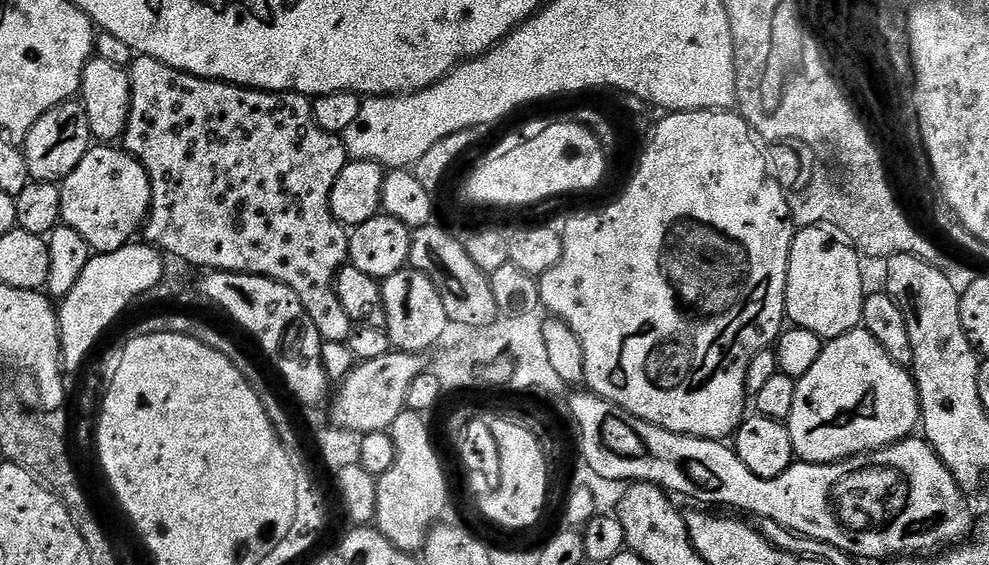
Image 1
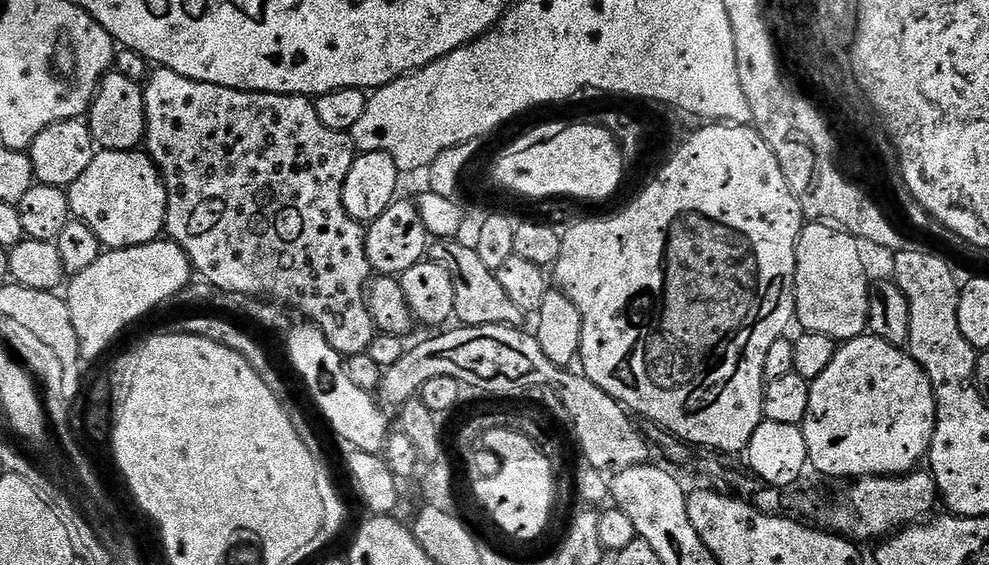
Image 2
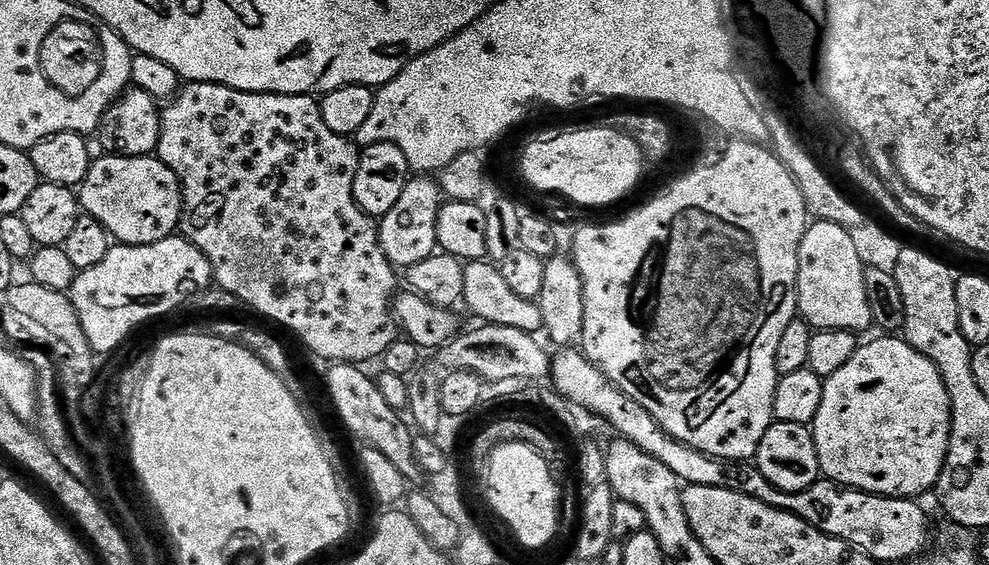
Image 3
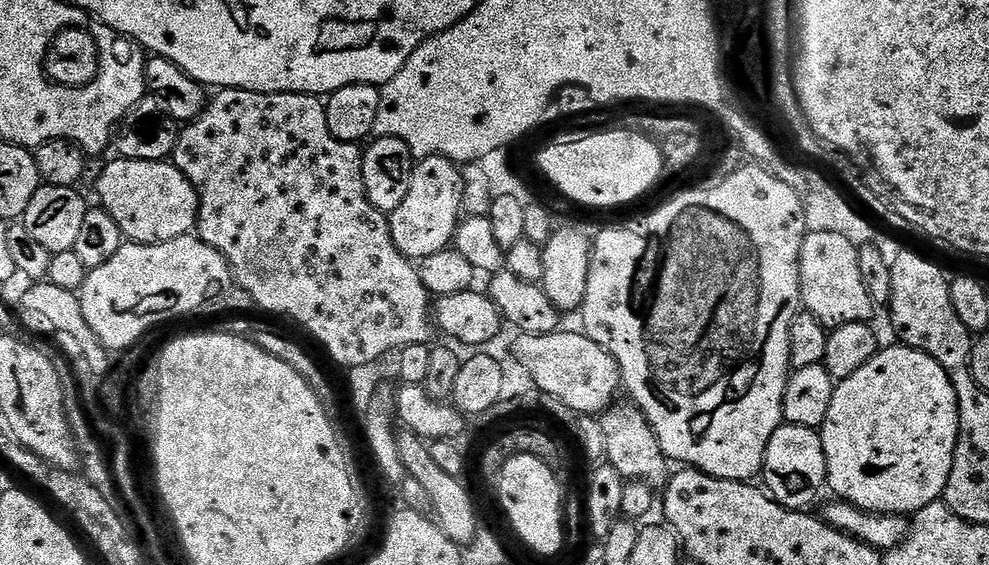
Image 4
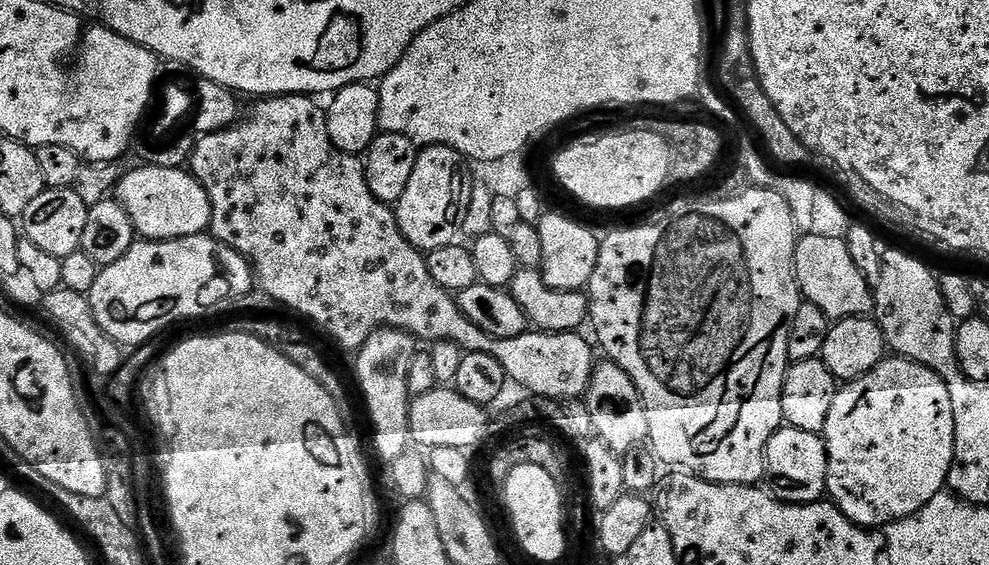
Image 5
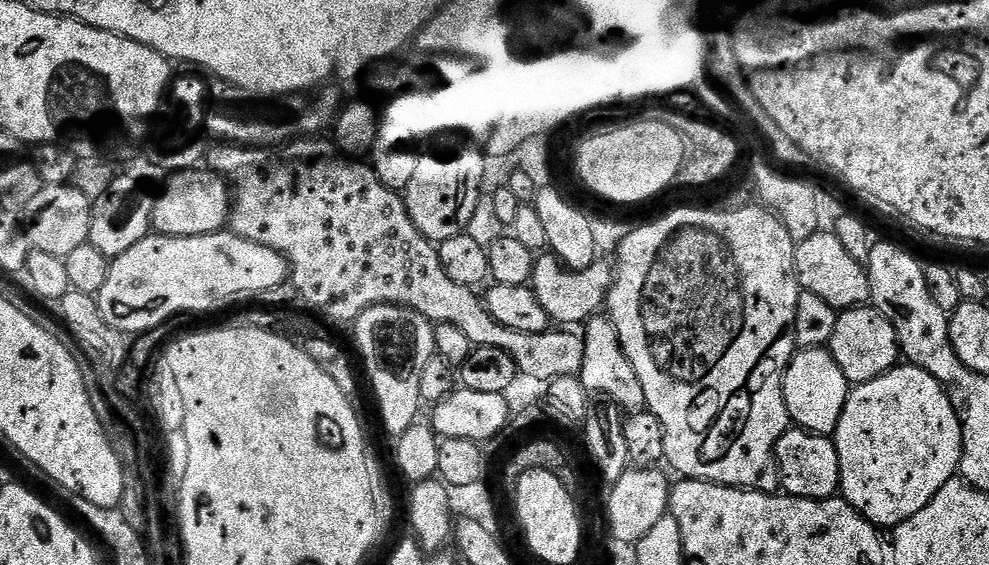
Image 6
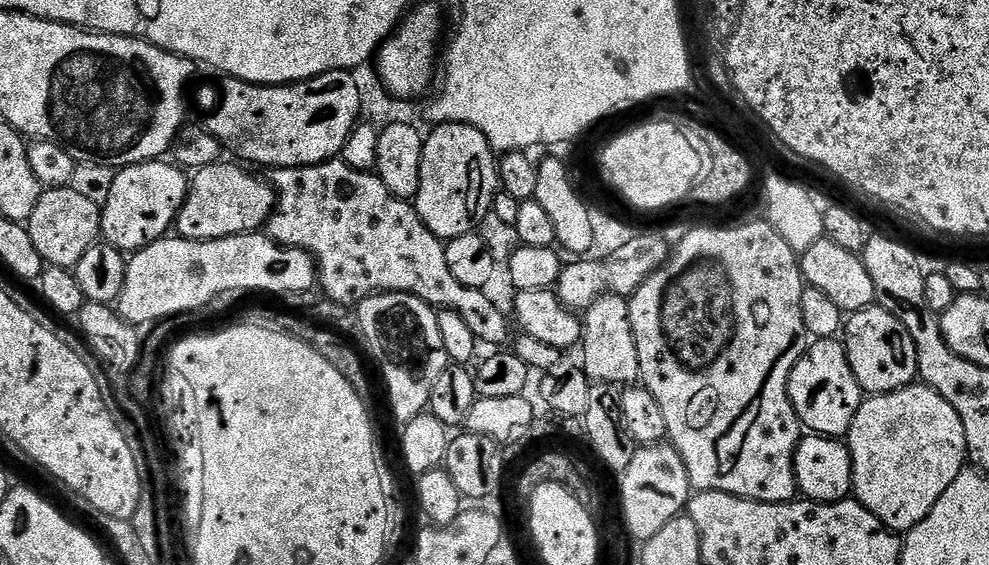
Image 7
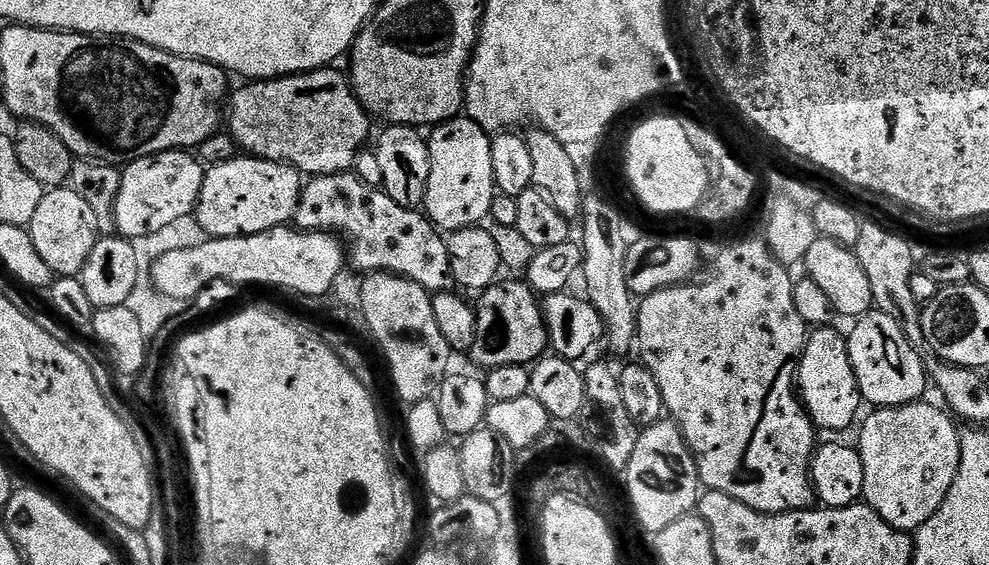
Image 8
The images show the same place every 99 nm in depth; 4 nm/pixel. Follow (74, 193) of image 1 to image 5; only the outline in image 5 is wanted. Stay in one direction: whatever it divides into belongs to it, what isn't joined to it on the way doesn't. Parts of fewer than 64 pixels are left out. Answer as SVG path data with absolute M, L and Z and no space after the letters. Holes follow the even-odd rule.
M153 164L136 166L133 172L125 171L114 189L115 199L130 214L132 225L145 241L181 240L209 231L212 206L208 192L191 171L184 168L163 168Z

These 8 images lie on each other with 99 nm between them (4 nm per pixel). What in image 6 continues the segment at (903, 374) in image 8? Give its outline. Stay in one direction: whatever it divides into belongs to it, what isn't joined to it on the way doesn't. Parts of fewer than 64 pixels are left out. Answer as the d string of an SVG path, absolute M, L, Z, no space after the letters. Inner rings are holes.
M871 306L843 309L837 315L834 338L830 345L834 362L842 366L849 385L865 384L901 363L900 339L894 326L882 313Z

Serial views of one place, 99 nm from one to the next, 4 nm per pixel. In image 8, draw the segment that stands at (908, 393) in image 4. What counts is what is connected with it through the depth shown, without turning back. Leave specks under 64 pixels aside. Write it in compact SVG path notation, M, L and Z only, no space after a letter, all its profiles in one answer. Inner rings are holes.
M917 402L897 408L878 408L863 417L858 451L862 458L862 474L866 474L863 503L872 508L899 532L915 533L942 506L942 498L950 490L960 469L960 433L957 421L943 407Z

